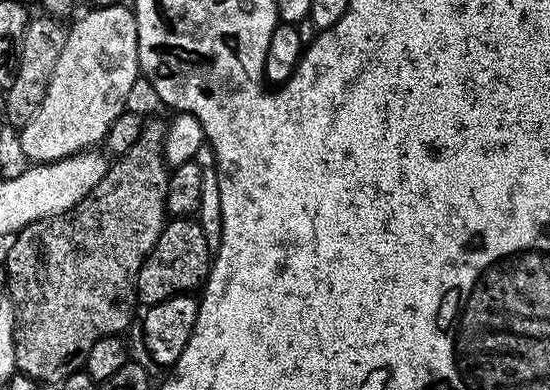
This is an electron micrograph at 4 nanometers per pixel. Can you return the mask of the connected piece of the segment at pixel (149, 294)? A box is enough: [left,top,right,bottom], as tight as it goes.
[137,217,214,307]

